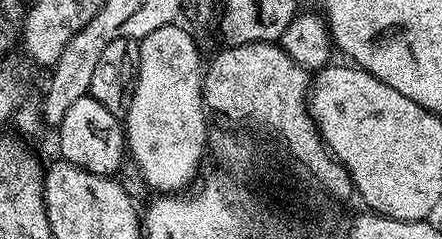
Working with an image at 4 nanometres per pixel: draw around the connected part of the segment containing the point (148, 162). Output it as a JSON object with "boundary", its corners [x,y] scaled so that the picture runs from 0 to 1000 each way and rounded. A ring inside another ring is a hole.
{"boundary":[[[394,105],[357,113],[357,130],[339,130],[339,146],[317,159],[317,289],[308,301],[308,356],[299,368],[299,427],[290,439],[290,485],[285,494],[285,623],[296,669],[317,703],[330,749],[337,795],[362,816],[389,816],[400,799],[416,799],[428,787],[425,770],[443,741],[443,703],[452,669],[466,657],[466,611],[471,603],[471,552],[475,515],[462,494],[466,444],[462,431],[462,326],[457,318],[457,255],[452,272],[452,205],[443,192],[446,159]]]}

